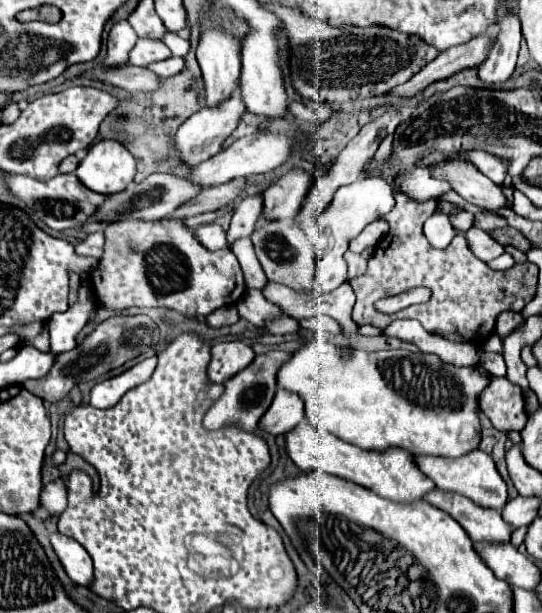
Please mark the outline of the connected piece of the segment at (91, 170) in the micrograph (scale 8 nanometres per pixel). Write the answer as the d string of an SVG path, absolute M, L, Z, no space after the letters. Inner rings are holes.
M114 140L96 142L76 168L76 176L86 188L106 196L122 192L134 180L134 174L134 156Z

